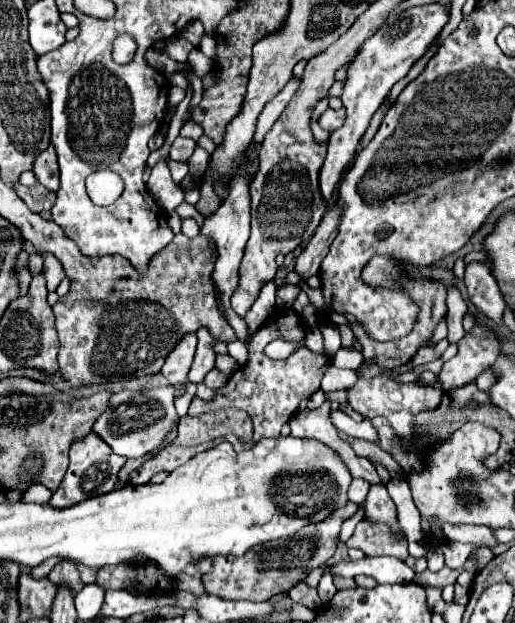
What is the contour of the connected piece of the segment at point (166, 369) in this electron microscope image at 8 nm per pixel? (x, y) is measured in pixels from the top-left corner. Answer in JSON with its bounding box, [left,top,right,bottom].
[162,334,198,419]

